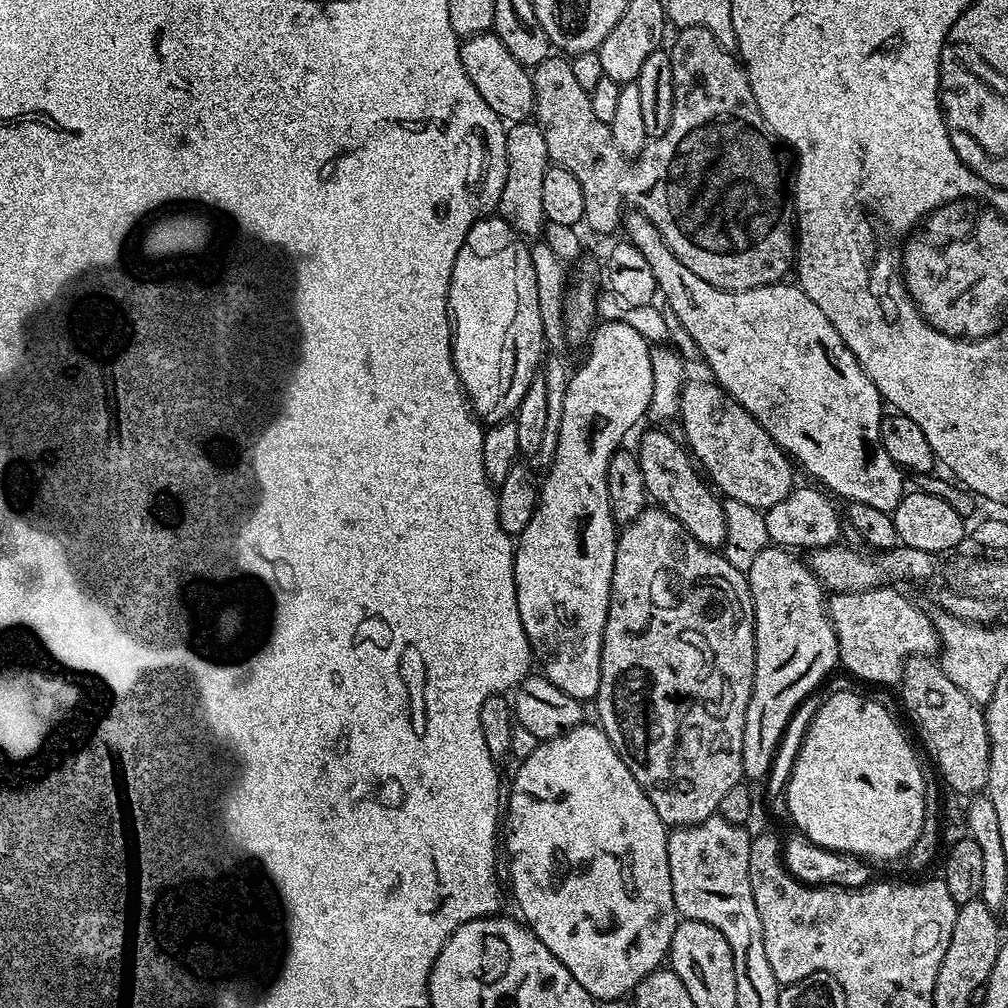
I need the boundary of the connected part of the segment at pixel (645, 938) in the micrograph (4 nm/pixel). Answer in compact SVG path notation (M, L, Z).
M583 722L552 740L537 743L535 750L526 759L519 761L520 769L517 770L512 784L510 783L509 804L506 811L508 833L505 836L503 833L502 848L503 851L504 848L508 851L508 876L512 879L512 896L520 907L519 915L523 923L527 924L536 937L544 943L546 950L550 950L550 954L554 954L554 958L558 958L558 962L562 962L562 966L566 966L566 970L574 974L578 986L582 986L582 990L589 992L593 1000L599 1002L618 1000L635 993L638 982L642 982L646 974L656 971L665 963L672 947L678 913L670 886L669 829L662 822L662 818L658 818L658 810L654 810L650 798L646 798L634 774L630 774L626 762L622 762L618 750L614 750L604 729L595 723L592 724Z

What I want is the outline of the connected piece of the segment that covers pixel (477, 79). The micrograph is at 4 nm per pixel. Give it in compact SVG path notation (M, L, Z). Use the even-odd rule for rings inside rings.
M483 32L467 37L461 43L460 57L462 66L466 66L470 82L474 82L474 90L482 94L488 110L501 121L524 122L535 113L536 99L531 71L520 64L518 58L514 58L514 54L506 50L506 46L502 46L502 38L498 38L495 32Z

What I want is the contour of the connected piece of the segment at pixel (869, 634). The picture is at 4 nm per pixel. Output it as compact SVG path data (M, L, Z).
M881 586L861 592L837 592L827 597L826 611L838 638L839 663L860 680L899 685L904 663L911 656L932 656L937 651L938 637L933 617L928 617L898 589Z

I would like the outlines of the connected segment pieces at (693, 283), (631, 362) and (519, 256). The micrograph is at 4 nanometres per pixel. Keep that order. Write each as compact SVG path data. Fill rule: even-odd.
M639 214L629 215L623 221L622 232L628 235L625 236L627 243L633 244L638 250L642 250L650 270L654 270L659 295L662 300L664 296L665 302L668 303L669 309L667 308L667 311L671 313L674 320L674 315L676 315L676 320L684 327L685 334L696 343L697 350L704 355L704 360L708 363L709 370L712 371L711 379L736 399L764 427L766 434L770 434L770 438L774 438L778 447L784 449L799 467L801 464L814 479L821 480L821 482L816 482L823 485L833 497L841 496L844 502L862 502L866 506L874 506L874 510L882 510L891 514L898 506L900 499L904 497L906 491L904 479L906 479L906 476L890 458L890 454L886 454L886 450L880 441L880 417L882 415L880 392L874 386L874 382L870 382L870 378L862 370L858 358L854 358L854 354L850 354L850 346L846 346L846 342L842 342L842 334L838 334L838 330L834 330L834 326L830 326L830 318L826 318L826 314L822 314L822 310L818 310L818 306L814 306L814 302L810 302L808 295L795 283L777 282L775 284L763 284L757 288L742 290L741 292L727 292L721 288L710 286L710 282L702 282L702 278L698 278L698 274L694 274L694 270L686 270L686 266L682 266L682 262L678 262L678 258L672 253L670 246L666 246L666 242L658 234L656 227L644 216Z
M604 320L595 325L591 340L584 365L569 375L557 450L547 465L548 477L539 485L534 518L530 518L526 530L520 532L514 548L518 618L522 618L522 630L526 630L528 645L532 647L538 664L544 667L542 672L548 681L581 702L591 701L598 690L610 582L614 574L618 525L610 510L606 470L613 451L625 443L624 435L643 416L645 418L654 394L650 341L638 334L634 326L621 320Z
M519 232L510 234L510 244L506 244L504 252L498 256L490 256L488 252L476 252L470 246L462 245L458 250L458 258L454 258L454 270L450 274L448 287L448 311L452 330L452 361L468 397L472 411L481 421L498 408L498 402L508 390L508 374L504 372L504 338L508 336L508 326L516 320L522 310L522 300L538 300L538 296L520 296L520 292L538 292L538 278L534 274L531 247Z

